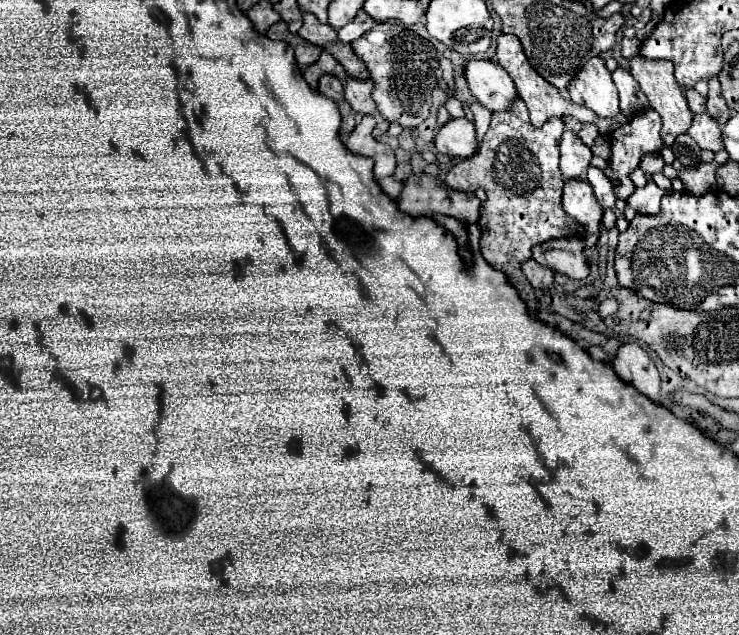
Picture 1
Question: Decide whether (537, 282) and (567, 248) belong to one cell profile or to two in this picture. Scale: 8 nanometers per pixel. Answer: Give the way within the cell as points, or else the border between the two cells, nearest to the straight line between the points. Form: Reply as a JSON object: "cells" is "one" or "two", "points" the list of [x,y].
{"cells":"two","points":[[532,258],[535,259],[537,263],[540,263],[541,265],[544,265],[545,267],[552,269],[556,275]]}

